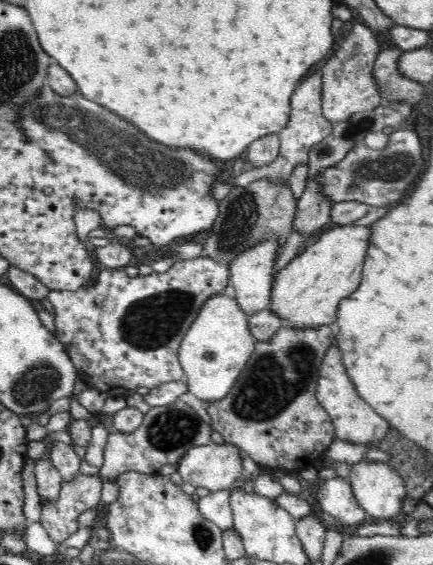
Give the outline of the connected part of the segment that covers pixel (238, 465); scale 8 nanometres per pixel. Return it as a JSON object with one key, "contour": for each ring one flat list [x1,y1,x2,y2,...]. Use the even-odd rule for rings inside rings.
{"contour":[[213,442,204,443,203,446,193,446,185,451,179,459,178,472,185,482,189,482,195,488,207,488,209,492,231,488,237,478,243,472,241,450,234,443,226,442,219,445]]}

